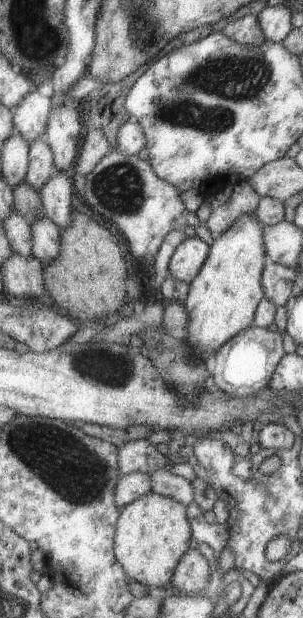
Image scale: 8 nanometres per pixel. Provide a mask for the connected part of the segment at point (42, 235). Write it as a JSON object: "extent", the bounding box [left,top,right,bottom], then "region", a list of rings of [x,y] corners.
{"extent":[31,217,61,266],"region":[[[47,217],[35,220],[31,226],[31,252],[42,266],[51,264],[51,260],[59,254],[61,244],[60,228],[57,228]]]}

